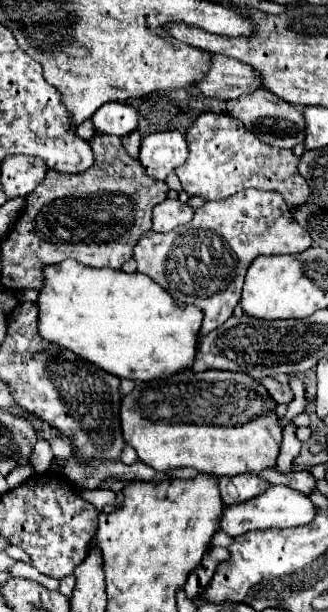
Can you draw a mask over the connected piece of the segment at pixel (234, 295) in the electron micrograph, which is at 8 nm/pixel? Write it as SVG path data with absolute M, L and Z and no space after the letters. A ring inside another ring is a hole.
M241 191L237 195L231 195L225 201L207 201L203 207L195 209L195 217L175 227L169 233L157 233L149 231L149 235L141 237L141 243L135 247L133 259L137 261L137 271L151 277L155 283L159 283L175 301L183 305L193 305L203 311L203 323L197 333L197 339L201 341L205 335L209 335L213 329L223 325L235 305L241 299L241 287L245 271L249 269L251 261L259 255L277 255L277 253L301 253L309 249L311 237L305 229L299 227L299 223L293 219L287 203L277 195L275 191Z

